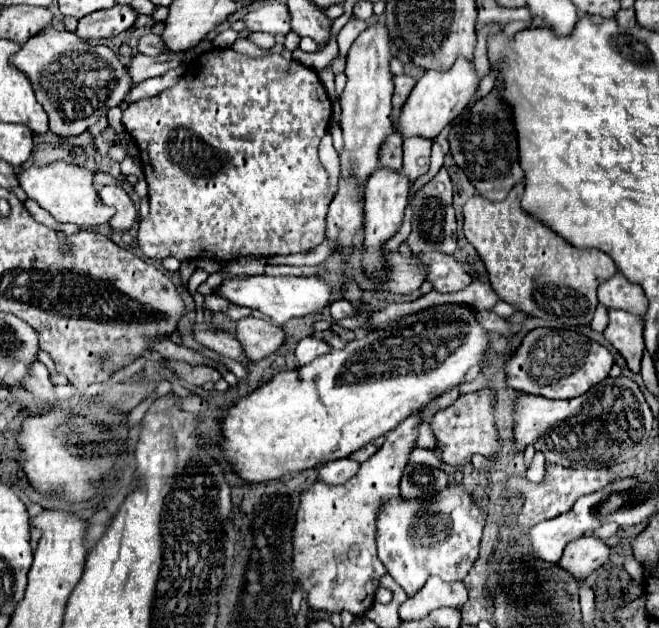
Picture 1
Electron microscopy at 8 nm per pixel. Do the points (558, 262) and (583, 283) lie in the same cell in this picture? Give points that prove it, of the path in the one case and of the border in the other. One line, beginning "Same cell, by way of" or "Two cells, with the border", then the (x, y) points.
Same cell, by way of (561, 281)

